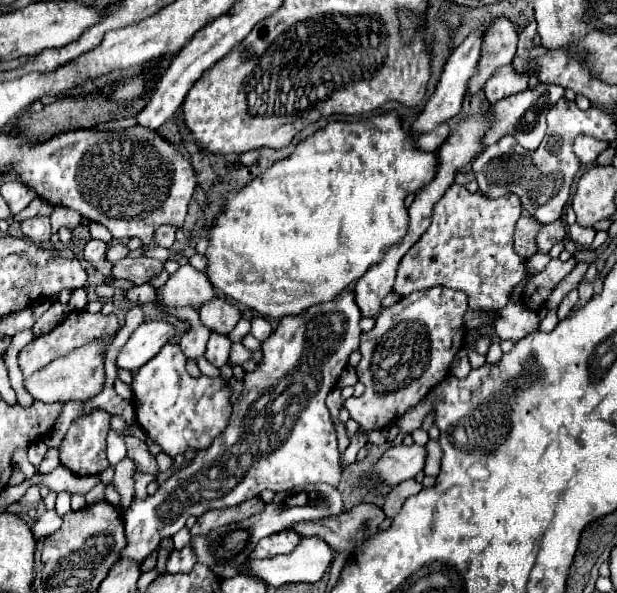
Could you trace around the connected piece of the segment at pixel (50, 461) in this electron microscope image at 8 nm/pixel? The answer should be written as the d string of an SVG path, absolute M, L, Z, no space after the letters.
M53 448L53 450L47 450L47 454L45 454L45 460L43 460L43 462L41 462L41 466L39 466L39 472L41 472L41 474L47 474L47 472L55 470L59 464L61 464L61 462L59 462L57 448Z

